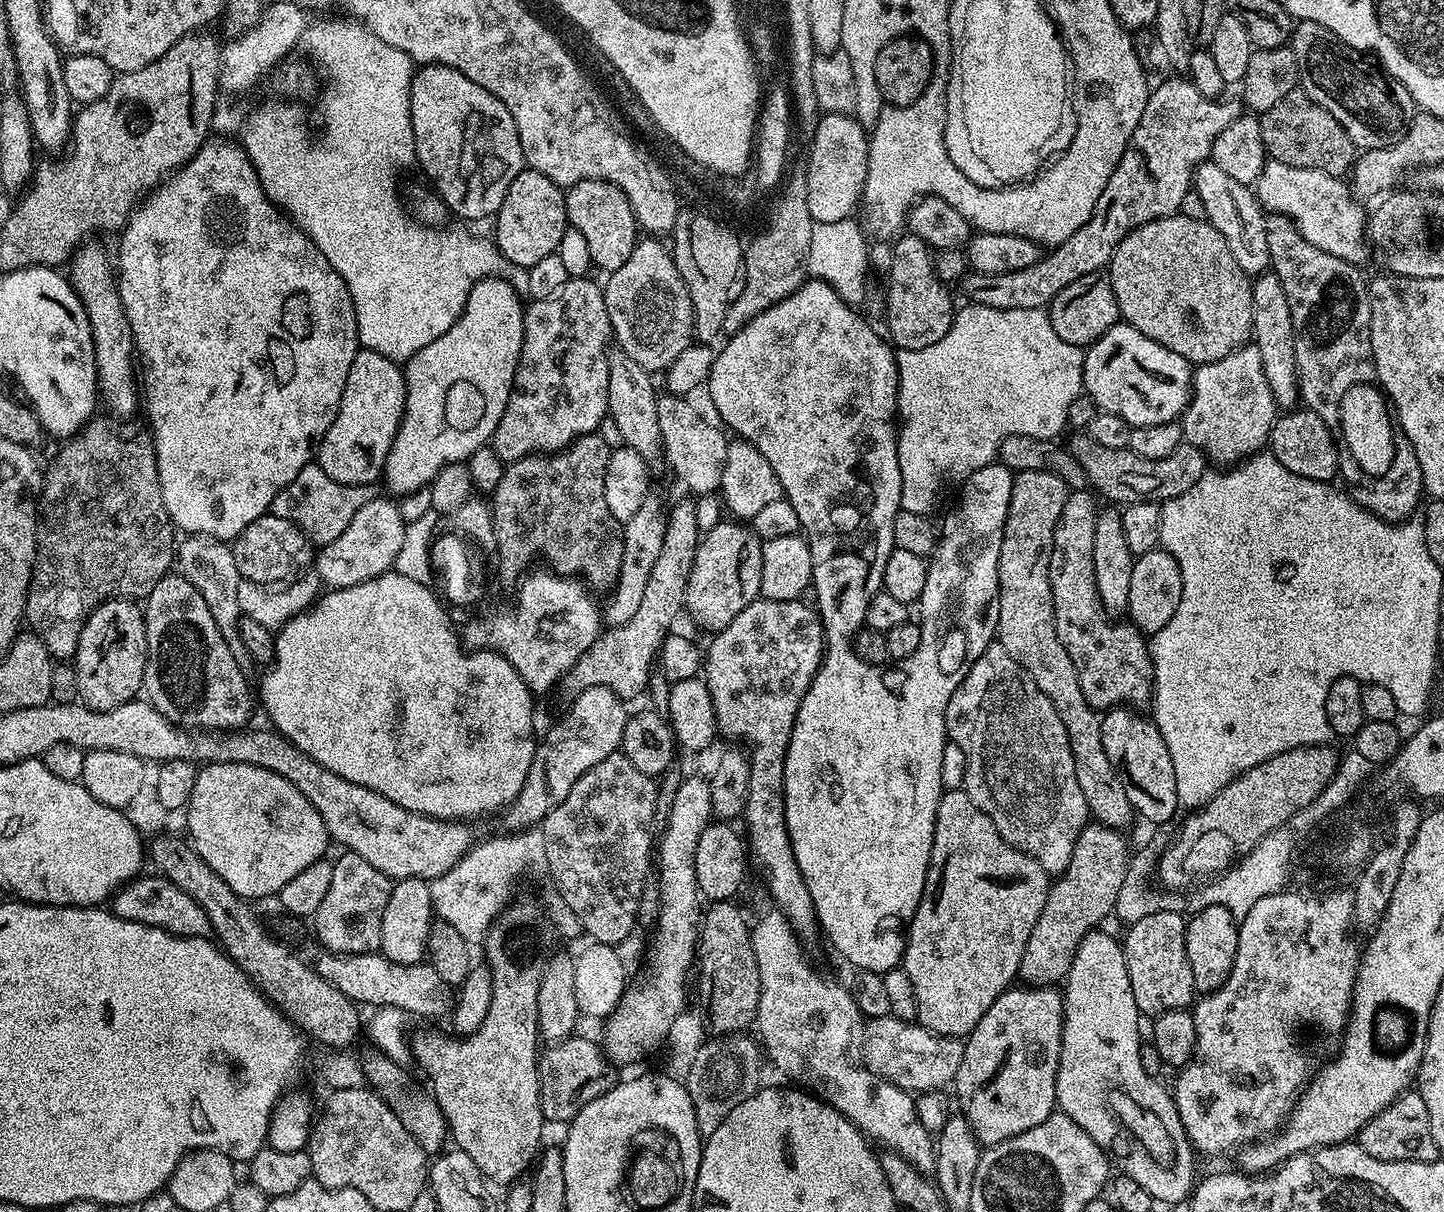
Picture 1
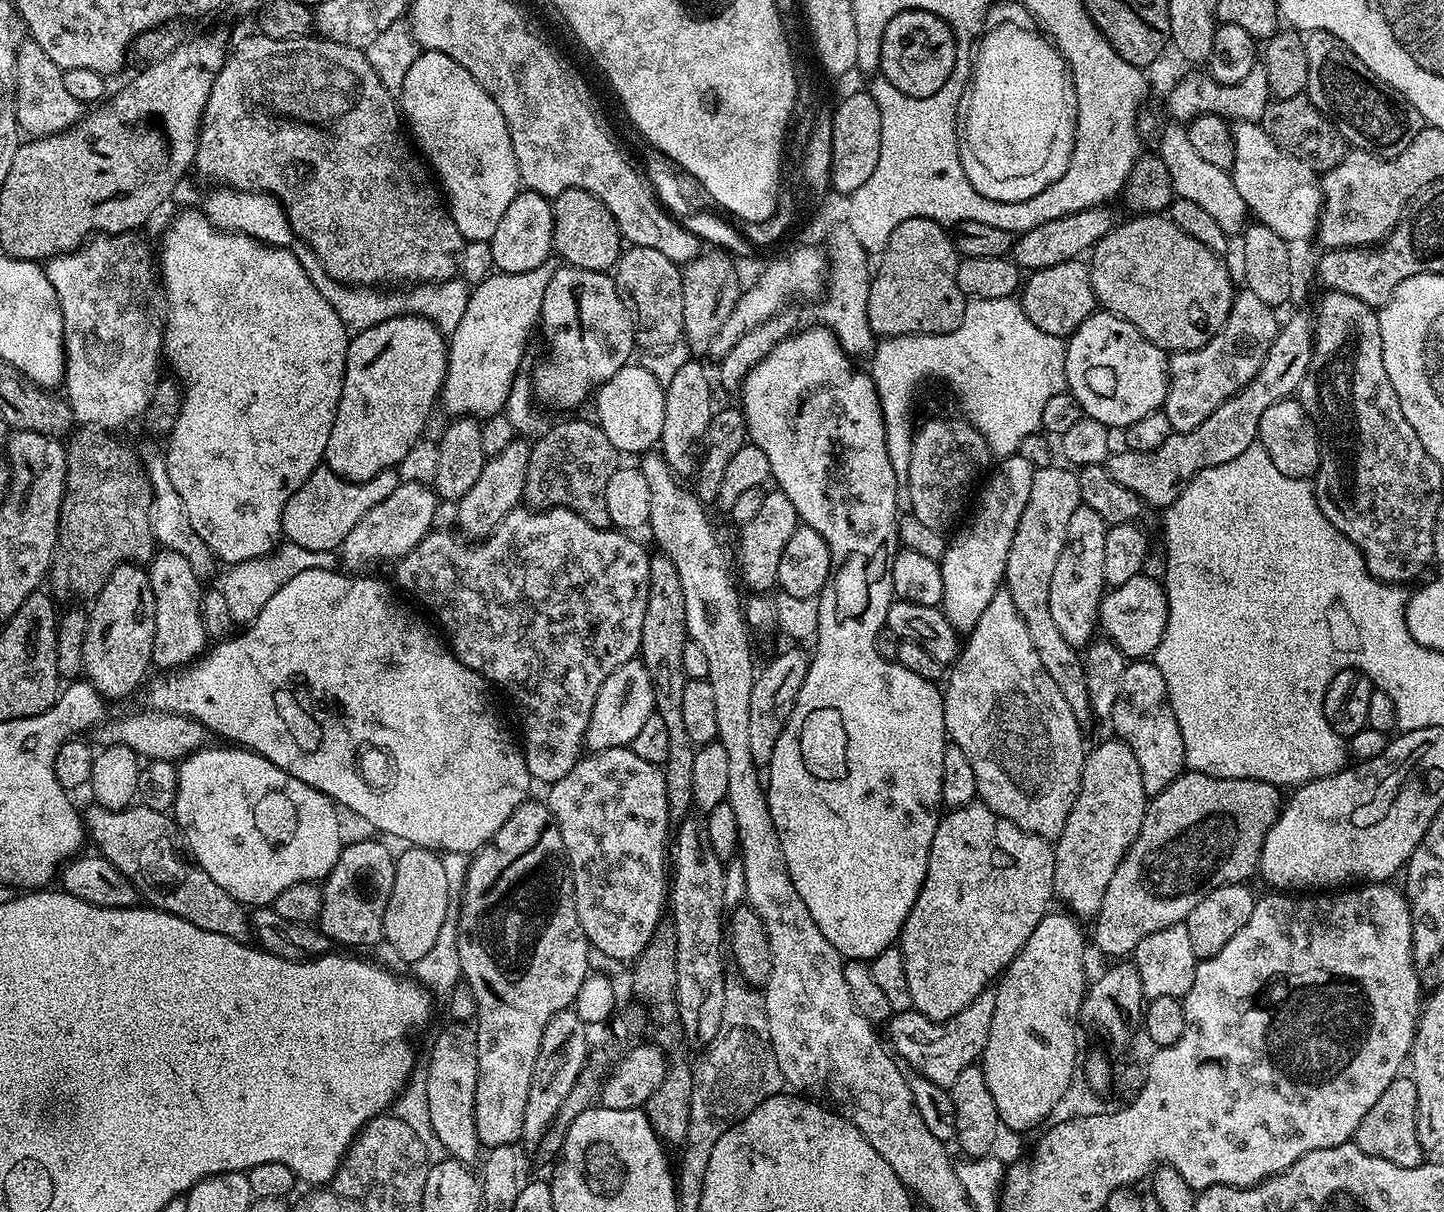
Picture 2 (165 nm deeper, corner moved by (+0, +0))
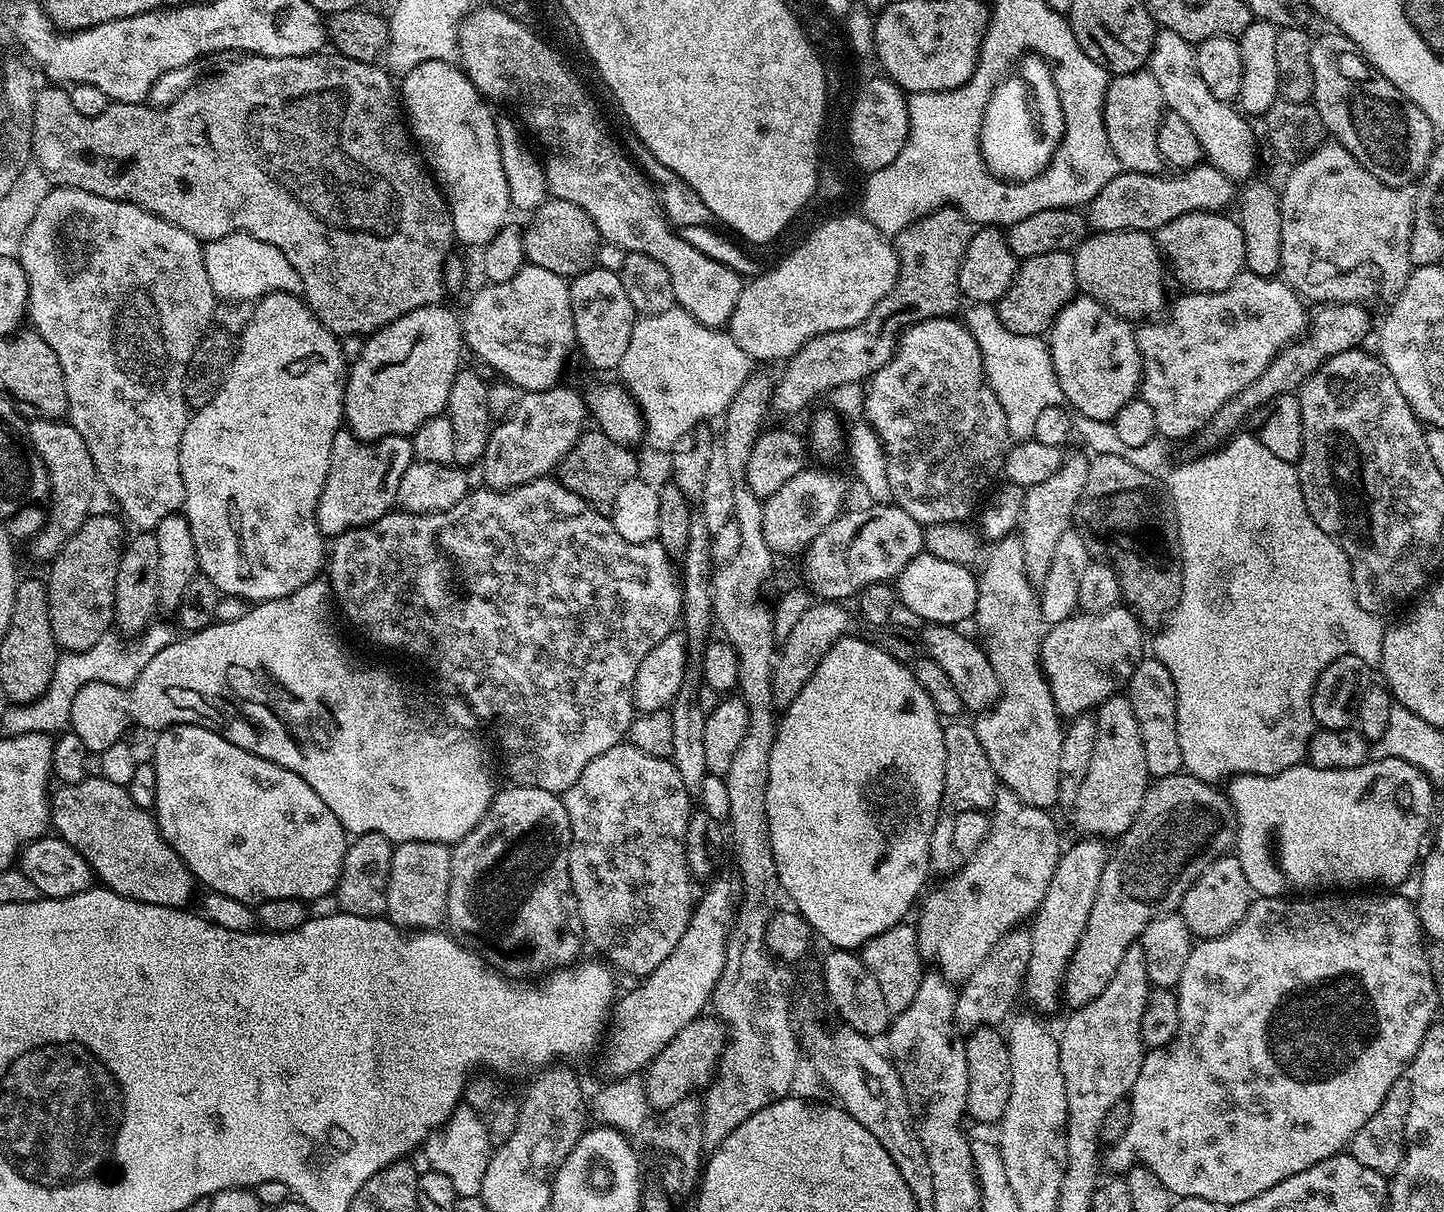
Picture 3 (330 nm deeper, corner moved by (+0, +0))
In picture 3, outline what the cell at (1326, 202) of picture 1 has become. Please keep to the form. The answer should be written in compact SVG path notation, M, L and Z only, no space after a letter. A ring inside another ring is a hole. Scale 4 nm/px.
M1160 28L1154 38L1146 68L1154 74L1158 87L1162 89L1165 109L1179 114L1190 126L1190 130L1194 130L1198 142L1202 142L1207 163L1225 172L1234 182L1247 181L1256 168L1256 136L1248 125L1249 117L1229 101L1219 100L1210 94L1202 74L1198 74L1194 45L1186 42L1186 38L1174 34L1174 30Z

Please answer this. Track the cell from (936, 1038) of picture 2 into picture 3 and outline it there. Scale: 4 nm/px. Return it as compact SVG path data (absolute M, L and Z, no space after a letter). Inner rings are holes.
M1017 926L996 943L982 966L978 966L978 970L974 970L974 974L970 974L970 978L959 985L956 997L956 1026L961 1033L967 1034L975 1028L1000 1026L1009 1019L1013 1011L1012 1003L1016 999L1019 1001L1022 996L1024 975L1030 966L1031 949L1031 931L1027 927Z

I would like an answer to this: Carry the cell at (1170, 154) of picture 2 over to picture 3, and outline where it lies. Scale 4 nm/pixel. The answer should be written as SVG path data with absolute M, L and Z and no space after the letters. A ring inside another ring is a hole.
M1141 70L1121 76L1113 75L1109 79L1104 99L1104 125L1106 126L1106 138L1110 138L1110 148L1114 150L1114 158L1118 158L1123 171L1157 174L1165 167L1162 154L1158 152L1158 126L1165 111L1162 89L1158 87L1158 81L1154 79L1152 72Z

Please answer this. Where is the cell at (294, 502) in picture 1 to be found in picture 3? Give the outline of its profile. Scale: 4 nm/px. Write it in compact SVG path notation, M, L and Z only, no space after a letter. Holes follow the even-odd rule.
M347 430L336 432L332 443L326 486L318 498L316 525L320 535L325 538L335 538L351 528L361 528L364 524L372 524L387 512L393 511L398 494L398 482L402 482L402 474L406 474L406 470L413 462L412 442L407 436L387 436L381 440L369 442L360 440Z

